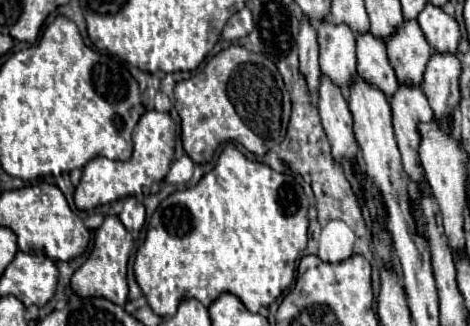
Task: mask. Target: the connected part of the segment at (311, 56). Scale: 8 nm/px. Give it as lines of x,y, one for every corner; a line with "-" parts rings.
306,17
302,19
302,27
298,35
298,49
300,49
300,71
306,77
308,93
316,95
320,77
322,77
322,71
318,65
318,35
316,35
316,27
310,25

